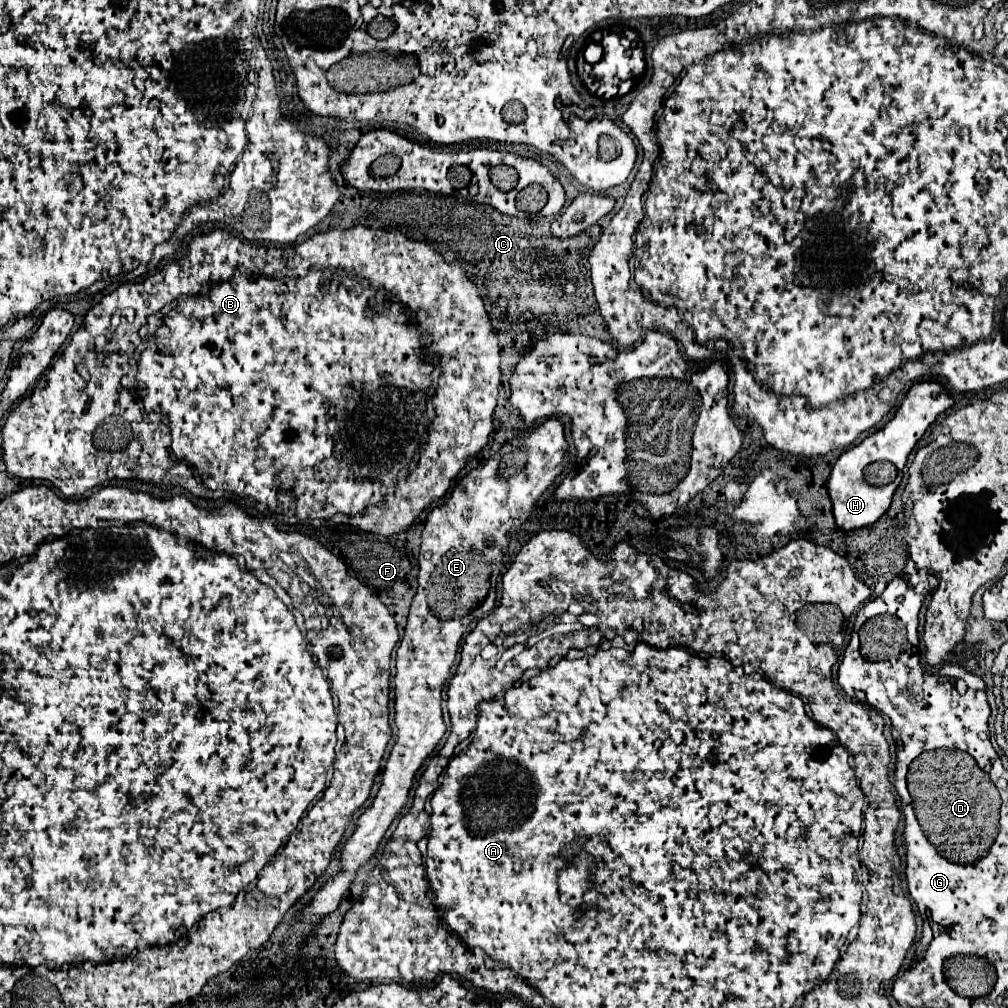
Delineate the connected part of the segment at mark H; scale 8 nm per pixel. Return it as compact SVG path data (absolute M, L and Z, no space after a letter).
M918 382L908 390L908 394L906 394L902 406L898 408L896 416L884 428L880 428L878 432L866 436L860 444L852 446L850 450L846 450L836 460L826 486L828 486L828 494L832 498L832 510L834 510L836 526L840 530L856 530L856 528L864 528L864 526L874 524L888 510L888 506L892 502L892 494L898 488L900 476L892 484L876 488L876 486L870 486L870 484L864 482L862 470L872 462L888 460L898 468L898 472L902 472L902 468L904 468L904 464L908 460L908 454L912 452L916 442L924 436L928 426L944 410L948 410L952 404L954 404L954 400L946 394L946 390L938 382Z

